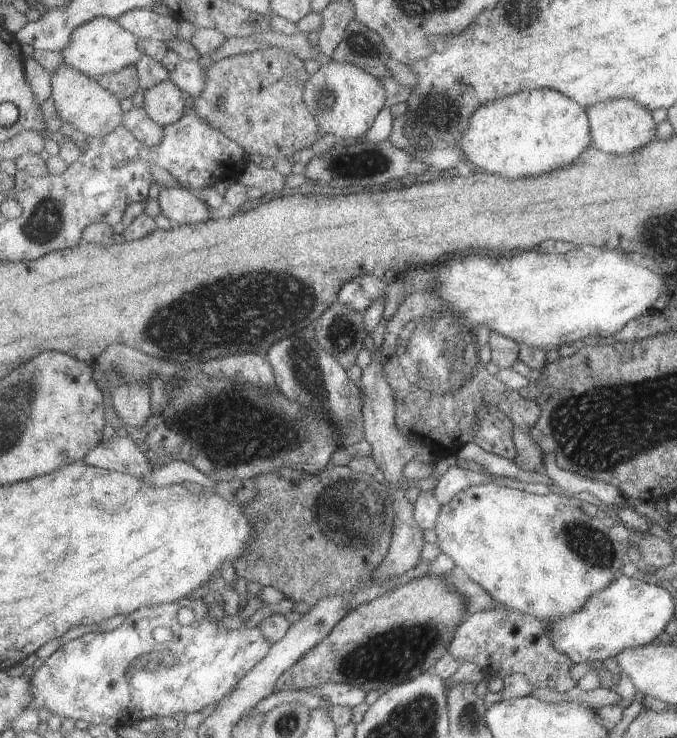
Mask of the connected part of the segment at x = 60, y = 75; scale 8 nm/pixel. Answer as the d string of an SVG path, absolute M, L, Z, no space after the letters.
M63 63L52 74L52 97L63 122L75 128L77 136L104 137L124 124L121 102L111 91L78 68Z

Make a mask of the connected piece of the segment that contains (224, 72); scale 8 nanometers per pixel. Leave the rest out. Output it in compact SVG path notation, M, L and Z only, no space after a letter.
M279 47L257 49L216 61L207 69L206 75L207 88L193 102L192 110L215 128L221 129L227 136L236 140L247 156L260 154L262 158L289 160L289 157L293 156L297 150L310 148L317 142L320 124L309 110L304 97L305 87L312 74L305 70L301 57Z

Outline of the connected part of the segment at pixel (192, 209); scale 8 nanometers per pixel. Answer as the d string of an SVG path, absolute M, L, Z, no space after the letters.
M163 187L157 198L161 213L174 225L199 224L209 220L209 207L189 189Z

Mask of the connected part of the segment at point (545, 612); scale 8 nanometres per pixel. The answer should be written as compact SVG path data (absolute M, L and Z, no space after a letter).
M493 481L472 485L467 487L467 489L459 491L448 503L442 505L437 524L435 525L435 532L438 537L437 545L441 552L451 555L455 564L461 567L471 579L484 586L497 602L506 604L515 612L535 617L545 626L553 619L564 619L564 616L571 615L573 611L578 611L578 608L581 608L591 595L599 592L614 578L621 575L619 569L623 564L629 562L625 551L630 540L630 530L625 528L623 522L616 521L615 524L608 527L605 525L604 520L596 518L595 515L583 514L579 509L579 501L580 497L563 495L555 489L552 489L548 495L536 495L509 488L505 485L498 485Z

